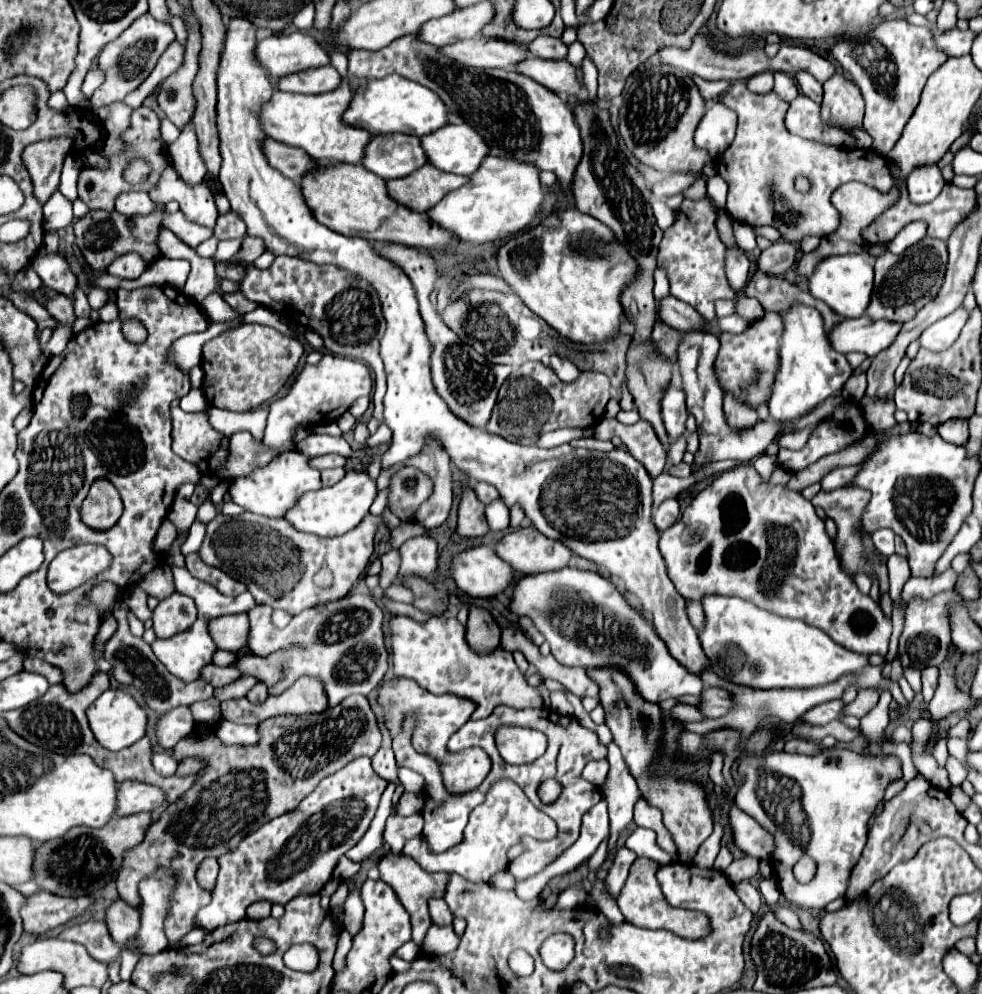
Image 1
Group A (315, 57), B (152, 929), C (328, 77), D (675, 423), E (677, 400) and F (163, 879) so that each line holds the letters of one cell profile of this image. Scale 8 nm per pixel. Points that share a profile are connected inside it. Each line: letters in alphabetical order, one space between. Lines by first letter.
A
B F
C
D E

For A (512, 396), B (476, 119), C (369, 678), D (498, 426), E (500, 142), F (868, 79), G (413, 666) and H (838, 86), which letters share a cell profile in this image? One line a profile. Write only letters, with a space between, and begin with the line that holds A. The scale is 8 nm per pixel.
A D
B E
C
F
G
H

